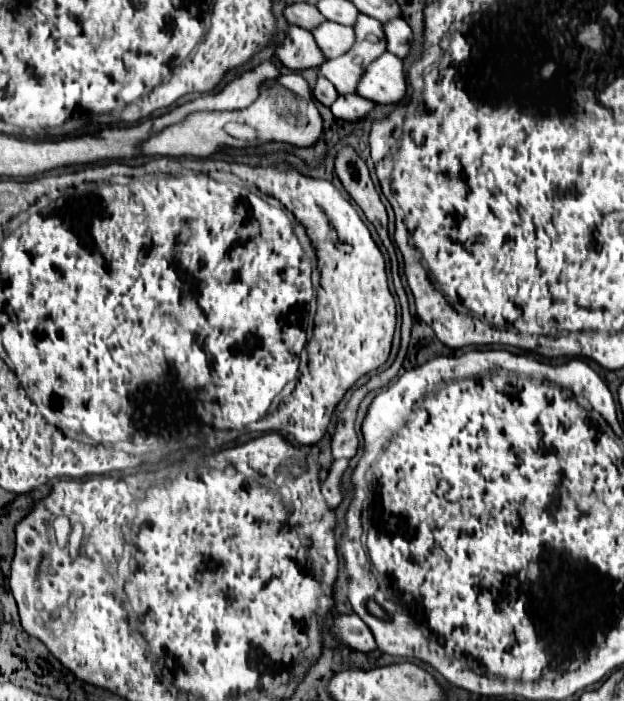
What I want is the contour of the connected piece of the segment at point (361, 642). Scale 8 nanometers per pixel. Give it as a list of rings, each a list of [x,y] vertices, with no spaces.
[[[357,614],[339,616],[333,626],[333,632],[337,638],[341,638],[341,642],[359,652],[373,652],[377,648],[369,626]]]

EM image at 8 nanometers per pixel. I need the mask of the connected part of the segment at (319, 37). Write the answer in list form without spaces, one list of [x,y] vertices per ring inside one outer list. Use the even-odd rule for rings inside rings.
[[[323,22],[313,30],[313,36],[325,58],[339,58],[355,44],[355,30],[337,22]]]

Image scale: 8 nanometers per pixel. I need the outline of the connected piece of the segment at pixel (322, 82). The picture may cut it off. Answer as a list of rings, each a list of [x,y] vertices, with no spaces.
[[[319,76],[317,78],[317,86],[313,88],[313,96],[323,104],[323,106],[331,106],[335,100],[337,100],[337,90],[335,86],[325,78],[325,76]]]

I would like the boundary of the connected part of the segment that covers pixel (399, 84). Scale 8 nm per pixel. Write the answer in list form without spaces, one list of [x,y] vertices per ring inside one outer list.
[[[389,52],[383,54],[377,62],[371,62],[369,68],[365,68],[357,90],[377,104],[399,104],[407,92],[403,60]]]

